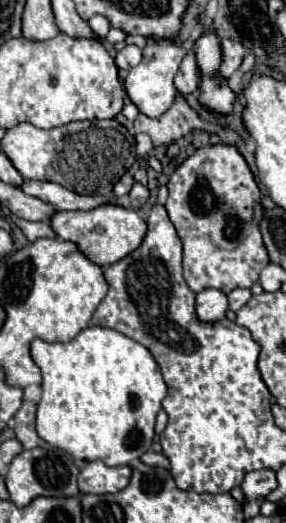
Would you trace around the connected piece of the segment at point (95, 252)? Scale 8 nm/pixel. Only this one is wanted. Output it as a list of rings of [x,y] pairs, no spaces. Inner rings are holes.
[[[104,204],[88,212],[56,212],[52,216],[52,230],[58,234],[58,238],[74,242],[78,250],[86,252],[88,260],[92,260],[94,264],[106,266],[122,260],[140,246],[146,236],[146,222],[132,208]]]

